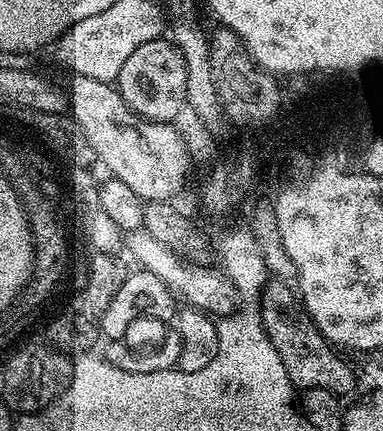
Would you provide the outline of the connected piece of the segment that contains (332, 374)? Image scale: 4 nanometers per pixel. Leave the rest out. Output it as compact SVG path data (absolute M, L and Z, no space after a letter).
M273 280L264 286L258 302L260 323L264 326L270 343L274 343L274 351L278 351L278 359L282 359L282 367L286 367L286 375L297 390L325 389L337 395L345 395L358 381L357 374L335 353L329 342L325 341L319 330L307 320L299 321L294 314L301 312L302 305L298 300L295 288L282 281Z

